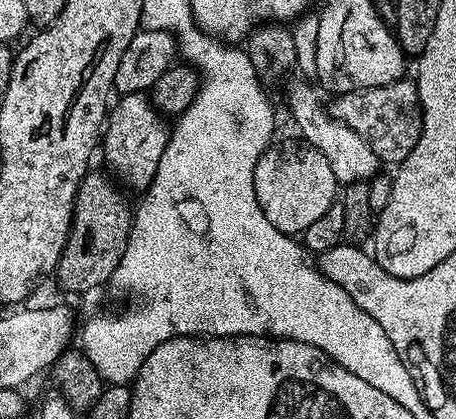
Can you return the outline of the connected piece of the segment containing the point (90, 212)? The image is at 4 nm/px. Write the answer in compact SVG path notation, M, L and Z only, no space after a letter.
M95 169L88 170L87 175L81 181L81 185L79 186L79 192L75 194L75 215L71 218L71 232L67 234L67 244L65 245L65 249L61 253L61 257L59 258L59 266L55 268L53 275L54 278L59 278L59 283L64 287L67 291L91 291L94 287L99 287L104 283L104 285L110 284L111 276L114 271L118 267L118 257L119 253L125 253L125 249L127 248L127 238L129 237L129 233L131 229L127 225L128 215L127 210L124 210L124 206L122 205L122 199L124 196L124 192L120 190L117 186L116 180L112 178L110 174L106 170L100 169L100 171L95 171Z

